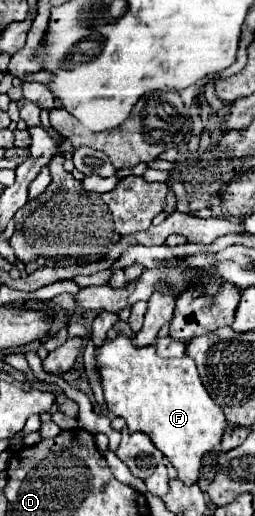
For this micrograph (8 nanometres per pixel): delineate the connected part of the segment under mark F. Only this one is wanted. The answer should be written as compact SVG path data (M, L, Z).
M118 335L116 339L106 339L96 347L96 367L102 377L102 389L108 409L116 417L124 417L130 431L144 431L146 435L150 435L152 443L168 457L184 483L196 483L202 467L202 457L220 443L226 427L224 413L220 411L220 407L216 407L208 391L204 389L196 363L192 363L190 357L164 359L156 353L154 345L138 347L130 337Z

